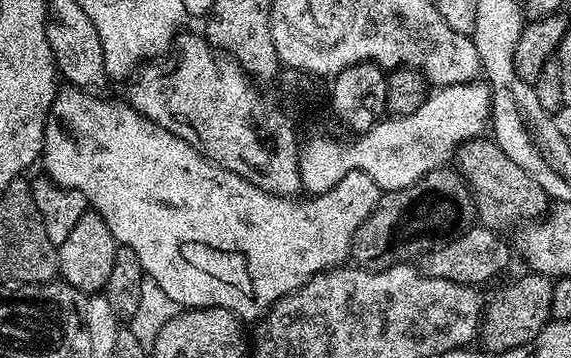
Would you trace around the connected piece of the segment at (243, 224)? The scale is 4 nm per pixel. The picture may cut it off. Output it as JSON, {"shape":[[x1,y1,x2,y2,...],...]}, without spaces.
{"shape":[[63,86,58,89,55,93,55,100,51,104,51,113,47,115,47,125,45,126,45,134,43,135,43,154,41,157,41,165,43,164,42,171,45,173,46,177,51,179,53,183,65,187,65,188,75,188,84,195,87,200,88,205,97,213,101,214,101,218,107,226,109,226,109,234,113,234,116,245,123,245,129,247,137,254,138,261,141,262,144,273,153,278,153,282,157,282,157,286,161,286,161,290,165,290,165,294,169,294,169,298,173,298,173,302,177,302,180,309,186,310,188,308,224,308,229,310,234,316,238,316,240,320,244,322,255,322,258,321,259,317,266,314,273,305,281,298,285,298,293,290,297,290,305,282,309,282,309,278,313,278,318,272,328,272,330,268,337,268,348,263,349,257,352,255,352,244,354,242,354,236,358,232,358,228,365,223,368,216,374,209,378,206,379,198,381,195,381,189,379,188,377,182,370,180,368,178,361,178,360,173,351,172,345,175,343,181,338,182,337,186,333,186,332,189,325,191,319,195,308,195,304,198,292,198,289,196,274,196,269,194,265,190,261,190,257,186,253,186,245,178,241,178,237,174,233,174,229,170,225,170,221,166,217,166,211,160,206,160,203,155,201,155,197,150,193,150,193,146,189,146,189,142,185,142,177,134,173,134,169,130,165,130,161,126,157,126,157,122,153,122,147,116,142,116,139,111,131,107,130,103,124,102,122,99,111,101,102,100,99,96,94,96,96,93,94,91,88,90,84,87,74,87,74,86]]}

